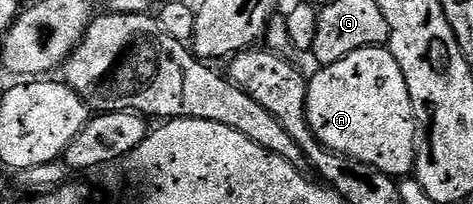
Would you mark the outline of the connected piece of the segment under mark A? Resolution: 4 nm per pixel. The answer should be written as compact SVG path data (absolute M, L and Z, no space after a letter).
M389 46L356 49L356 53L348 53L348 57L344 57L335 63L319 66L317 70L318 72L314 76L312 74L309 76L306 85L306 120L312 129L312 133L322 143L322 146L329 149L329 151L336 152L337 155L347 155L364 165L372 165L377 171L385 175L401 177L401 175L407 174L406 176L409 176L414 170L414 162L418 160L420 128L416 113L412 109L412 97L408 93L408 81L404 81L404 73L400 69L396 57L390 52Z

